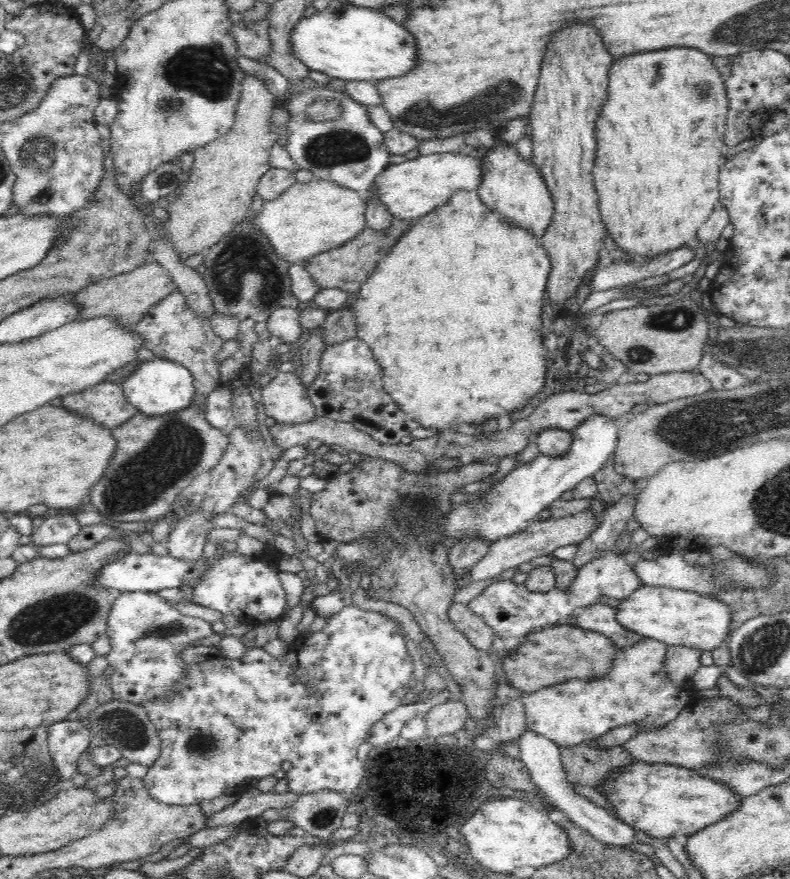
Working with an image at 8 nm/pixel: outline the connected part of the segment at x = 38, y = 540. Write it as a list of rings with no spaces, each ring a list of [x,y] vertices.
[[[60,511],[48,513],[45,521],[33,528],[32,540],[35,545],[68,544],[72,538],[78,536],[80,524],[75,515]]]

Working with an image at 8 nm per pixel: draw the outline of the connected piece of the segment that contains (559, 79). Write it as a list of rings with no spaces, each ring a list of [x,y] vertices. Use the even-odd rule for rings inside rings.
[[[568,24],[566,28],[552,34],[550,44],[544,54],[542,62],[542,74],[536,88],[536,96],[532,103],[531,112],[528,114],[530,126],[530,138],[533,143],[533,155],[531,161],[540,170],[545,184],[550,190],[554,216],[552,223],[545,229],[540,244],[545,248],[552,268],[546,284],[546,294],[552,303],[563,303],[575,296],[582,280],[588,276],[588,270],[598,268],[601,250],[604,248],[603,238],[607,228],[601,218],[599,197],[594,183],[594,160],[596,160],[595,122],[599,117],[600,106],[606,100],[606,88],[608,88],[608,68],[612,64],[610,52],[604,48],[604,42],[600,38],[600,32],[592,28],[592,24]]]

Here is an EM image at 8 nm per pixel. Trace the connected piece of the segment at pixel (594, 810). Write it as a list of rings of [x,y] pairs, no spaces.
[[[528,726],[521,732],[517,741],[520,750],[520,761],[526,767],[526,771],[531,774],[533,783],[543,794],[546,794],[547,798],[550,798],[553,806],[561,809],[570,820],[606,845],[624,847],[626,844],[637,842],[636,836],[634,837],[634,828],[628,823],[618,820],[618,817],[610,811],[606,811],[606,809],[578,794],[570,785],[571,782],[566,778],[565,768],[561,762],[561,746],[553,743],[548,737],[528,729]]]

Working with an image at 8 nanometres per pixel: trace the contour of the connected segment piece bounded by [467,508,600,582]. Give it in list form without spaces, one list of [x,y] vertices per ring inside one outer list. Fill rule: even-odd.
[[[591,508],[584,512],[578,512],[574,516],[564,516],[564,518],[558,519],[548,518],[544,521],[534,520],[524,530],[493,542],[483,558],[467,570],[467,574],[469,574],[467,582],[480,582],[480,580],[500,576],[504,570],[515,568],[539,556],[550,555],[560,546],[569,544],[580,546],[591,535],[591,532],[597,529],[600,523],[596,524],[596,520],[599,521]]]

